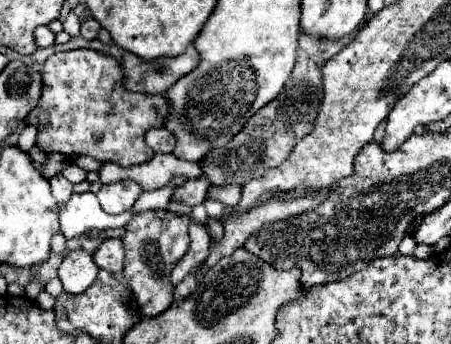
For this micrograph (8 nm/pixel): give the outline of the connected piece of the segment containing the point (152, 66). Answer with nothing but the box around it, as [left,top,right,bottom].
[122,46,200,94]

